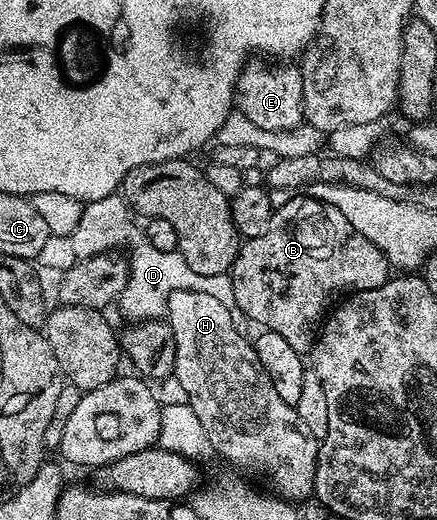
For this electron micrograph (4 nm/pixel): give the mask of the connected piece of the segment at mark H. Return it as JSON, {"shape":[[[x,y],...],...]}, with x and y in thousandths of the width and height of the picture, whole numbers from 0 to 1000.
{"shape":[[[416,556],[384,575],[380,619],[403,658],[398,729],[412,735],[414,748],[430,758],[423,760],[426,771],[444,787],[453,810],[462,810],[462,825],[471,825],[471,840],[481,840],[487,869],[524,883],[540,898],[595,904],[625,937],[620,942],[652,963],[680,963],[703,952],[707,958],[716,950],[728,846],[709,833],[709,825],[700,825],[675,781],[636,763],[627,733],[618,733],[590,694],[584,665],[565,652],[570,646],[535,625],[526,594],[517,594],[499,571],[481,571],[481,563]]]}

